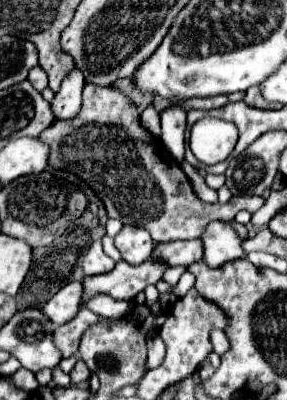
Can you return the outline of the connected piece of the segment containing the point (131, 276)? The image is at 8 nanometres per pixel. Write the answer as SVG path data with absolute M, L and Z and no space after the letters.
M149 258L139 266L131 266L125 260L121 260L117 262L115 270L111 270L111 274L85 276L81 306L85 306L97 294L107 294L115 300L133 300L149 284L159 282L165 268L167 266L155 258Z

